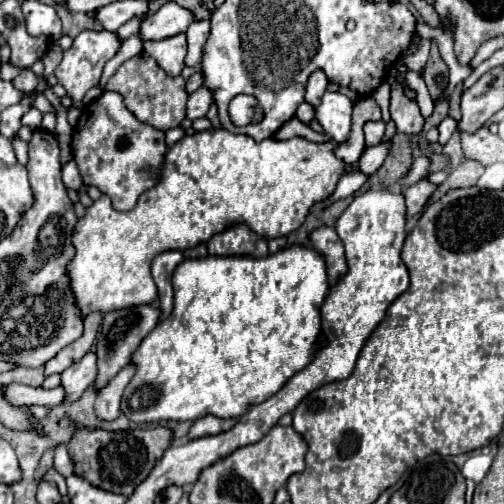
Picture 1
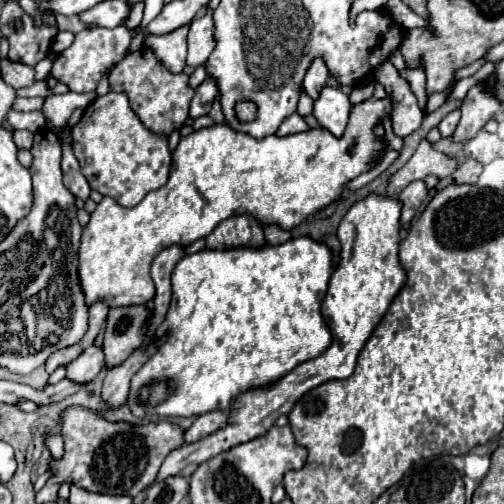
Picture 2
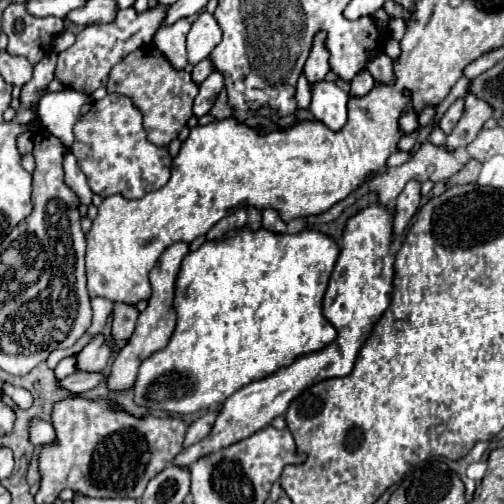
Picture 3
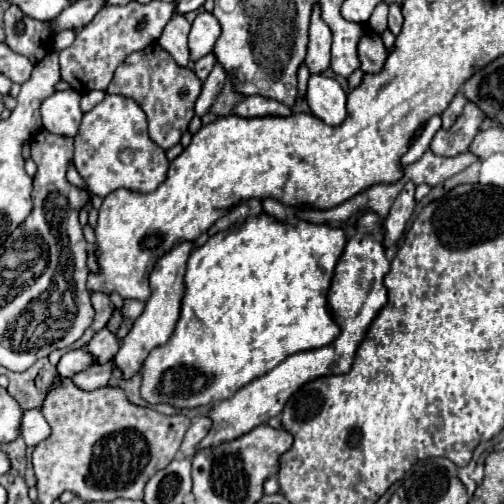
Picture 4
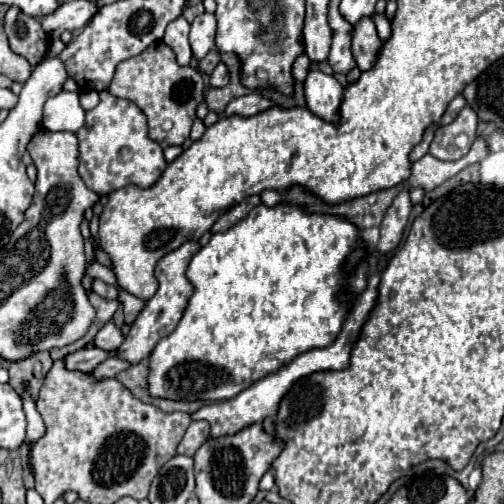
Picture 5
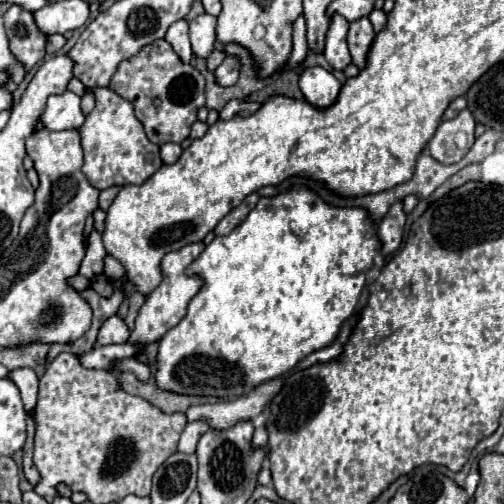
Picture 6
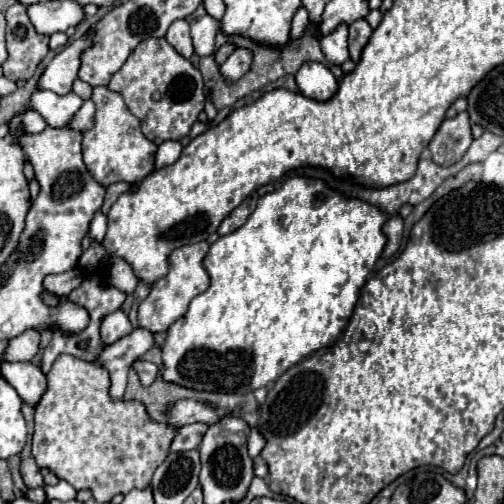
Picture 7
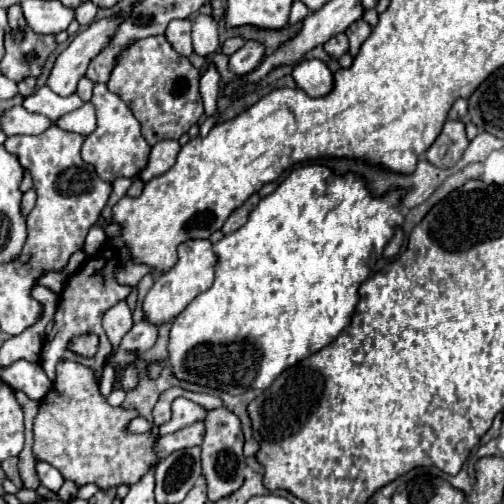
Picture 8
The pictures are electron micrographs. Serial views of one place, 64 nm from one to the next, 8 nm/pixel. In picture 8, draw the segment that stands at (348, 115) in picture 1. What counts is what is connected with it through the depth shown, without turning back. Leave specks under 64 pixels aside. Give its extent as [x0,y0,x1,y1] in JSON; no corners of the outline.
[292,60,334,98]

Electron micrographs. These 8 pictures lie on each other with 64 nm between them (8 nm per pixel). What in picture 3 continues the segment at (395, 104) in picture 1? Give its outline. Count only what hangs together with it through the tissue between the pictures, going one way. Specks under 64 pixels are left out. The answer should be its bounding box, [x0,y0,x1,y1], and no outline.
[366,52,418,136]

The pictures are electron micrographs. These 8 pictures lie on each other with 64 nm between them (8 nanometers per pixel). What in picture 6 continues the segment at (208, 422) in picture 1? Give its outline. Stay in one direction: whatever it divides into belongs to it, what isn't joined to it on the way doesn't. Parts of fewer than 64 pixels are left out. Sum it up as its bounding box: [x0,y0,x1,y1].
[178,422,210,454]

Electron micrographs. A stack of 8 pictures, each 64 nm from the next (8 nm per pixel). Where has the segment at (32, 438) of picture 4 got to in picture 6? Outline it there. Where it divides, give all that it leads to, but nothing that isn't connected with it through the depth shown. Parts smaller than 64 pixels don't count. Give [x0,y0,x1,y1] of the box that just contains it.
[10,368,38,416]

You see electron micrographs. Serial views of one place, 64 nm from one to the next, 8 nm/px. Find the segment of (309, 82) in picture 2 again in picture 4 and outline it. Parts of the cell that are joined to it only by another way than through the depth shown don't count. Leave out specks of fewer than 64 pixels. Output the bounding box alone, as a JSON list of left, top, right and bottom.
[304,10,332,74]

